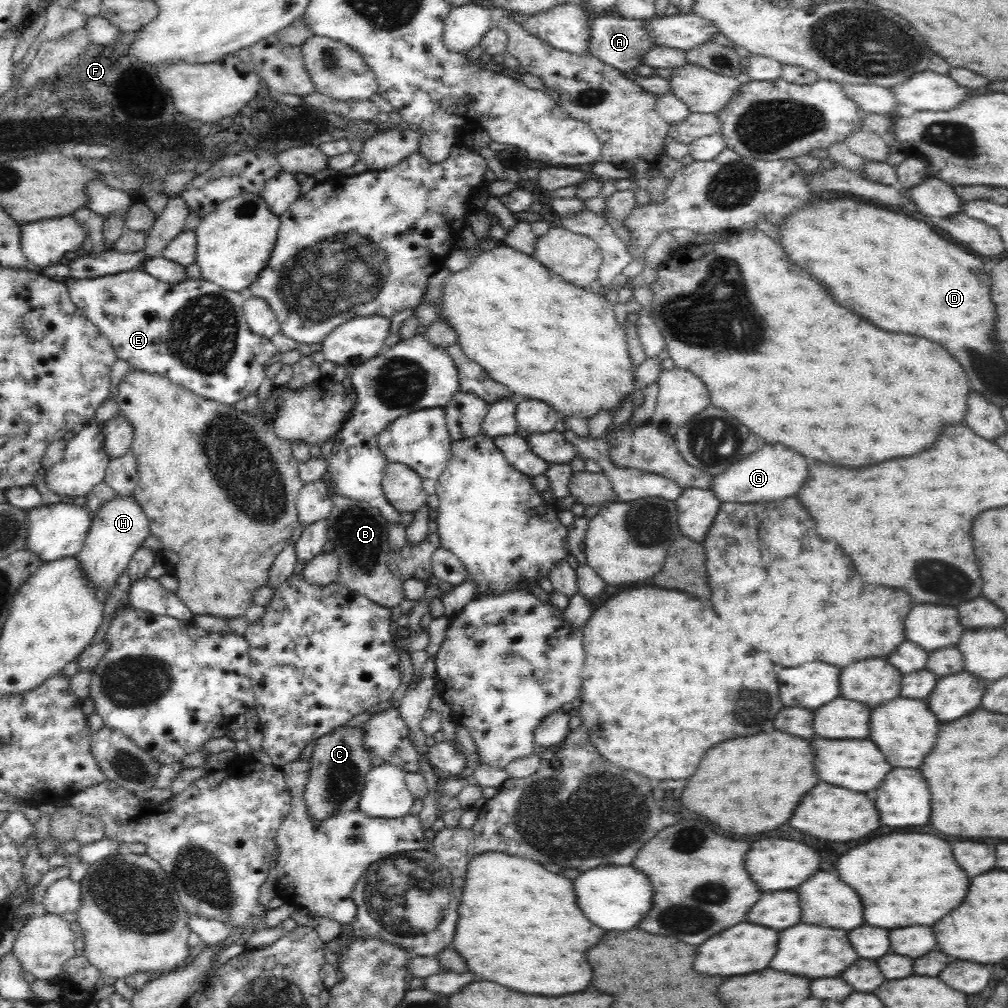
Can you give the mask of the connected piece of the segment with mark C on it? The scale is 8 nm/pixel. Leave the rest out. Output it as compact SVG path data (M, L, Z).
M342 724L332 728L325 736L317 738L312 748L312 758L308 782L304 786L304 803L308 817L319 825L336 813L360 810L361 790L365 785L365 777L373 768L373 755L364 749L364 734L361 726Z

